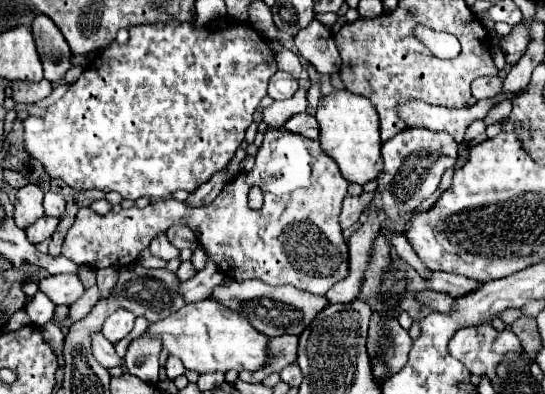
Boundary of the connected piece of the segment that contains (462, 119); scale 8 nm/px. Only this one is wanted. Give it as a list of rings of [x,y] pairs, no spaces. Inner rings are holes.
[[[420,99],[406,101],[398,105],[398,117],[406,123],[406,127],[420,127],[420,129],[432,129],[432,131],[444,131],[454,137],[454,141],[464,141],[466,127],[476,121],[484,119],[488,109],[494,105],[492,99],[478,101],[472,107],[462,109],[448,109],[448,107],[436,107],[430,103],[424,103]]]

